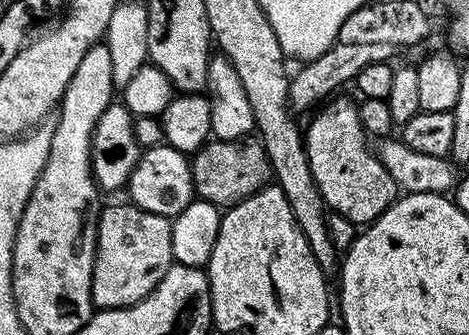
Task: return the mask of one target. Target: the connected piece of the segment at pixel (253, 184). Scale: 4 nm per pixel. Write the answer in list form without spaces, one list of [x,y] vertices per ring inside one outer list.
[[[211,139],[191,155],[195,197],[221,208],[237,206],[273,181],[272,166],[260,140],[219,141]]]

